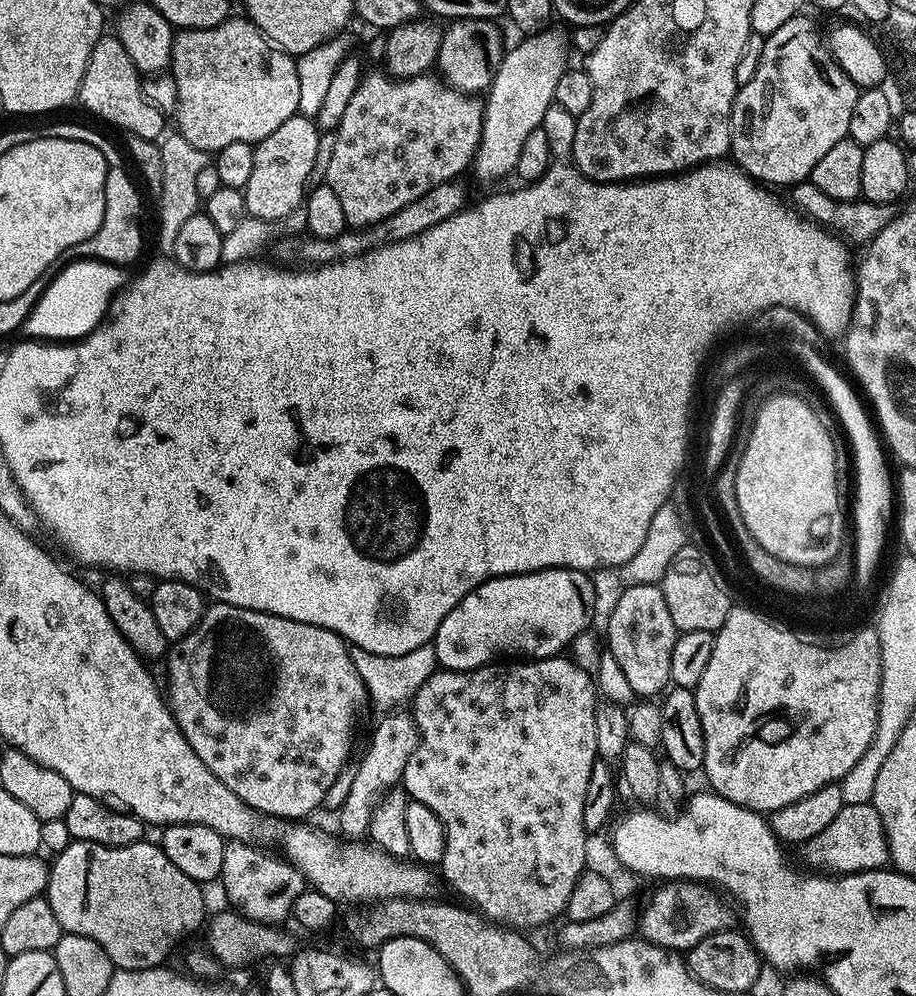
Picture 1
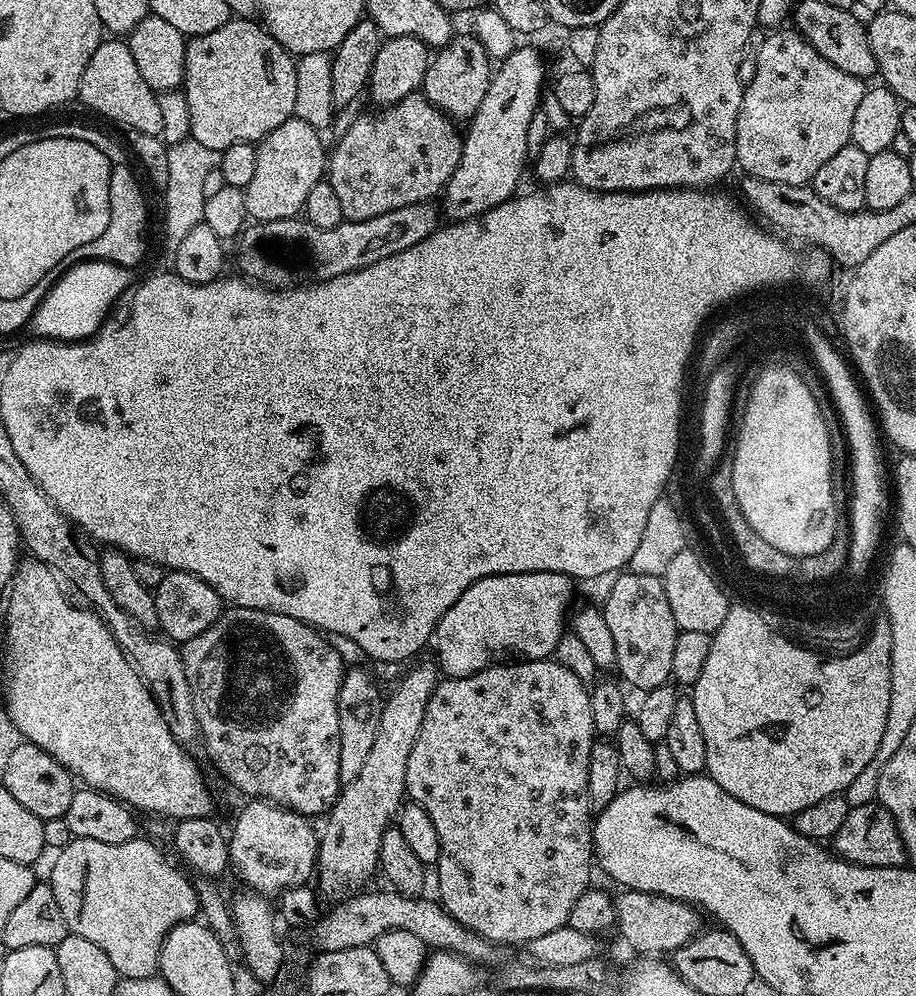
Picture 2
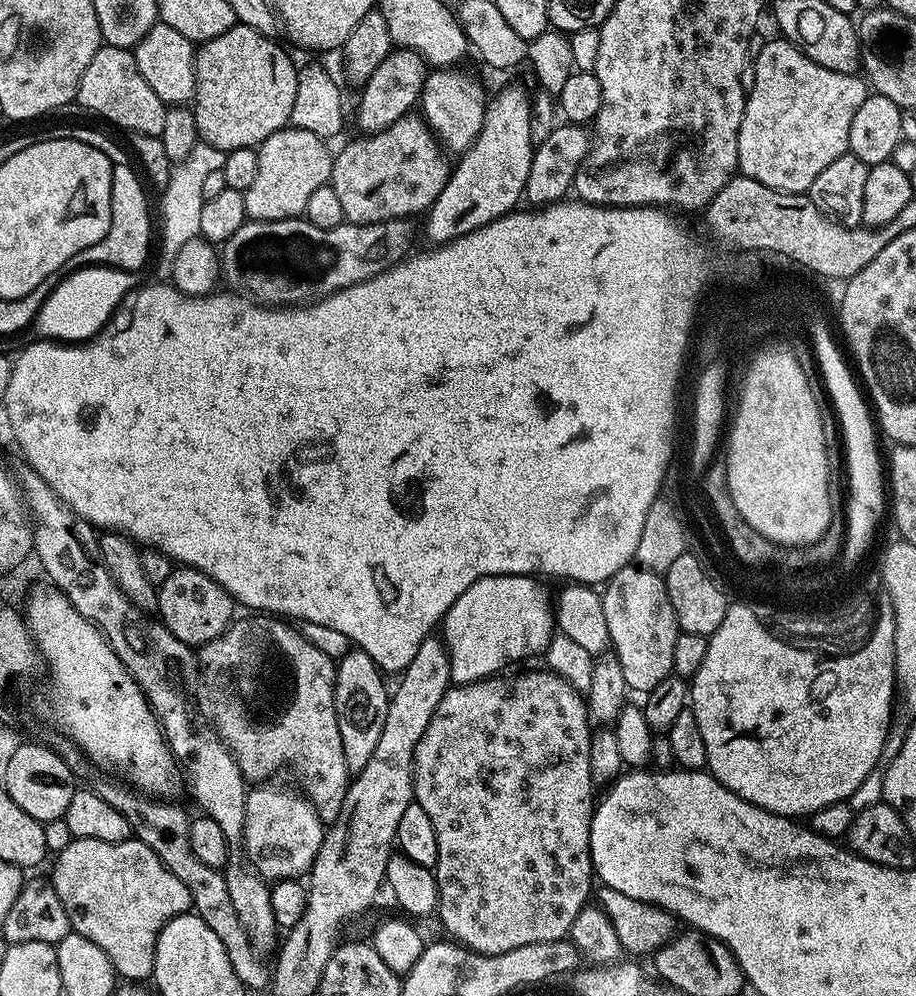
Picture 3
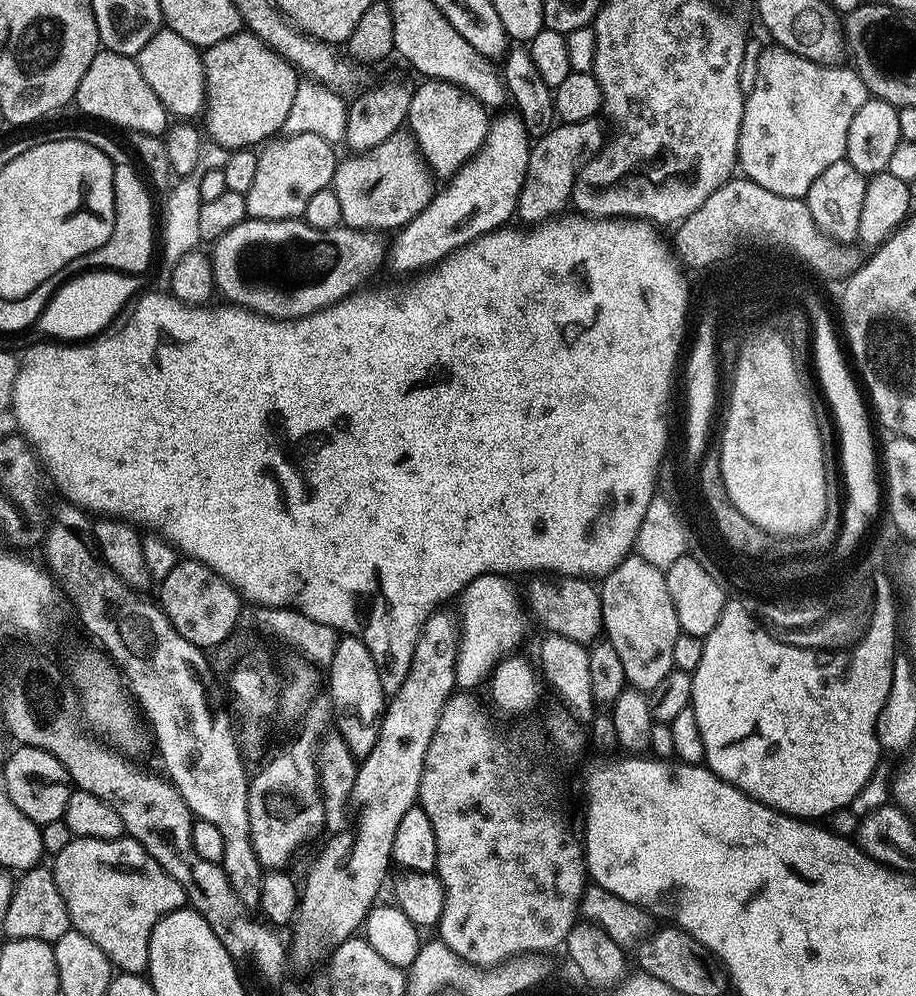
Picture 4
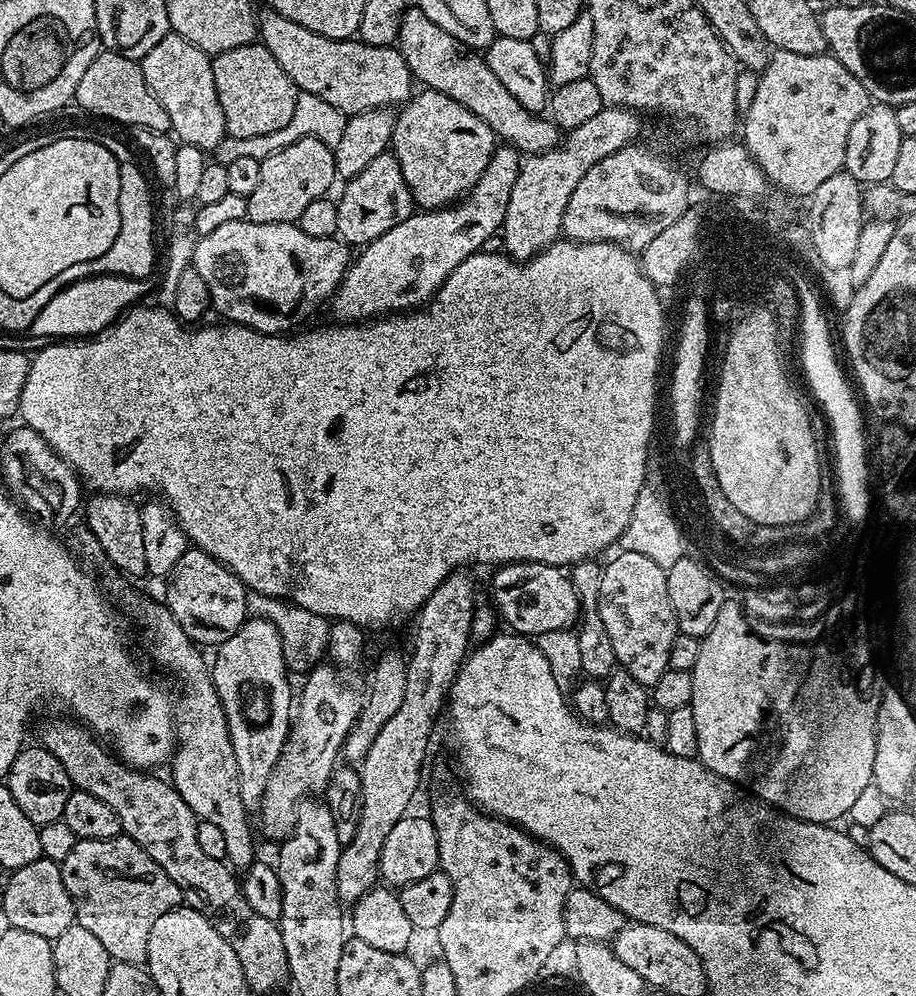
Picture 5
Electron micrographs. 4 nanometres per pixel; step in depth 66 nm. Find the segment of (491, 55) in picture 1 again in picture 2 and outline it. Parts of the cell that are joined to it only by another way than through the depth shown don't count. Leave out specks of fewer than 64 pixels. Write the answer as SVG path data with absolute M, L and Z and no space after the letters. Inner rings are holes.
M472 34L459 36L457 35L450 43L439 49L431 61L426 70L422 94L433 106L453 121L468 122L475 116L478 106L482 106L482 98L486 98L486 90L493 78L494 68L482 42Z

